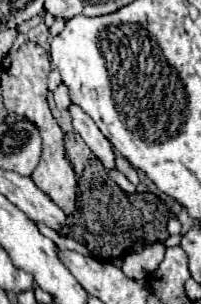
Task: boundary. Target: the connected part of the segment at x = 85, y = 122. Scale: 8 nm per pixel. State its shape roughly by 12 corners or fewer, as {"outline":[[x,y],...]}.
{"outline":[[75,104],[73,128],[101,160],[115,170],[115,154],[95,122]]}

